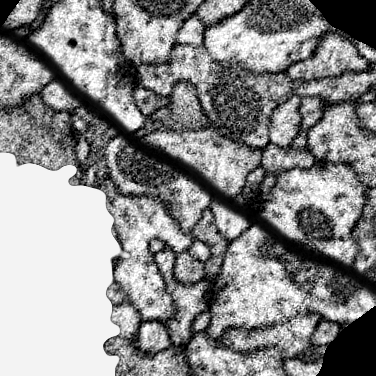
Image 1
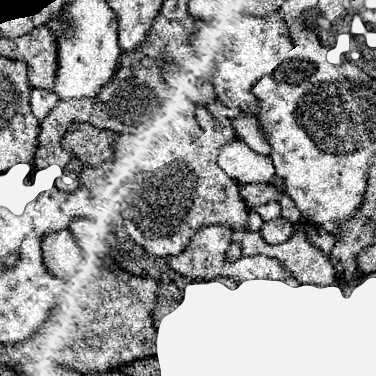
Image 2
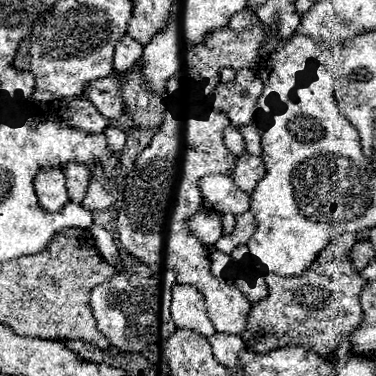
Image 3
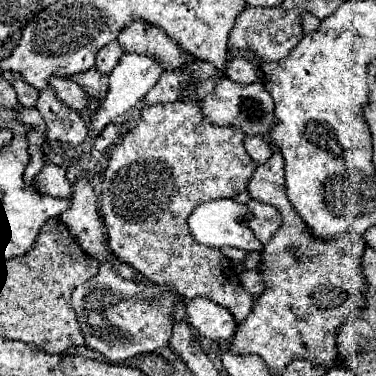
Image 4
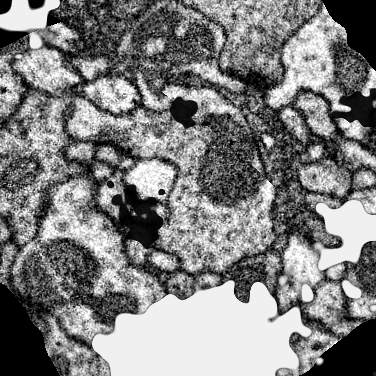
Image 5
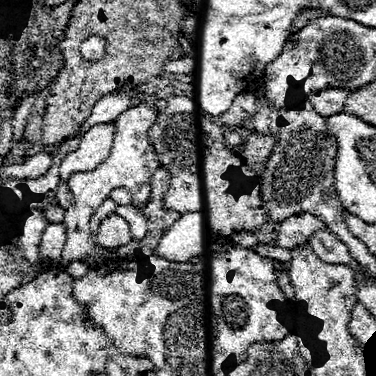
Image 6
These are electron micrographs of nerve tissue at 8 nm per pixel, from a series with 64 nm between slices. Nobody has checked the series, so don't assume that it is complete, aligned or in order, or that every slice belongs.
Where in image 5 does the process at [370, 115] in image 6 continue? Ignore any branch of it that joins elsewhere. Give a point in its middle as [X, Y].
[325, 302]

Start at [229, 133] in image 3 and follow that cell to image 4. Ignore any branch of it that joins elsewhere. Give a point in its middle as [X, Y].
[260, 152]

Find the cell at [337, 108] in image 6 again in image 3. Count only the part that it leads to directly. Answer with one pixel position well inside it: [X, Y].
[128, 54]

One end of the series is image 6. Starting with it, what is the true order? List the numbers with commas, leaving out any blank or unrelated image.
6, 1, 2, 3, 5, 4

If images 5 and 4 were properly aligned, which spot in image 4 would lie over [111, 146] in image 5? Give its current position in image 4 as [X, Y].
[235, 272]

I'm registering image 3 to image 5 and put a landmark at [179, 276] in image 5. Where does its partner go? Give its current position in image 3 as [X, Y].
[238, 126]

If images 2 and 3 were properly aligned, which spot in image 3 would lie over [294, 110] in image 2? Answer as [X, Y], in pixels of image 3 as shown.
[289, 163]

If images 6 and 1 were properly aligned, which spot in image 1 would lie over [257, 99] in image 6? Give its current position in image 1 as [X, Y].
[150, 84]

